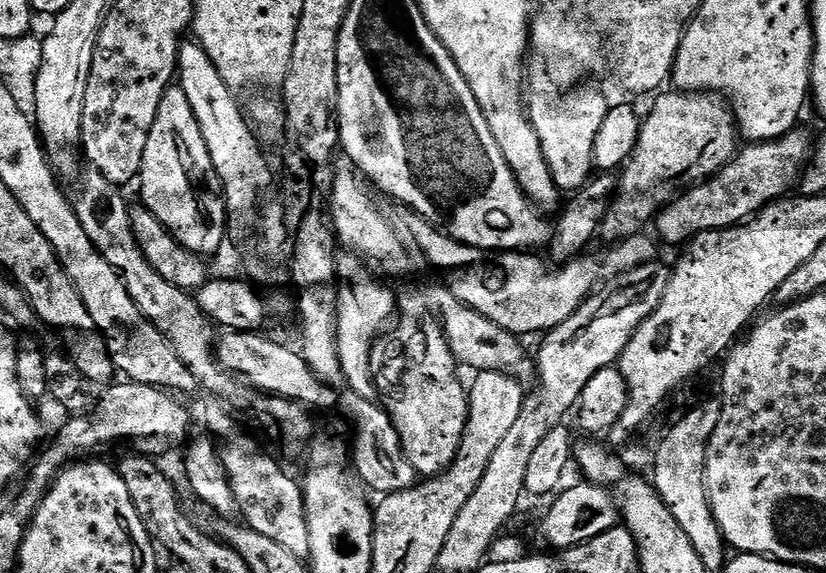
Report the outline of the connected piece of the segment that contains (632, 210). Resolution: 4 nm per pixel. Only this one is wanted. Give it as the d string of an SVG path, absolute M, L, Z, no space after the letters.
M664 90L655 97L656 100L643 117L638 134L638 142L632 151L632 157L624 165L618 176L616 194L600 223L599 239L604 242L619 242L639 236L649 227L650 221L666 204L671 204L674 197L715 176L721 168L729 164L738 151L738 125L729 101L719 94L710 92L681 92L679 90Z

